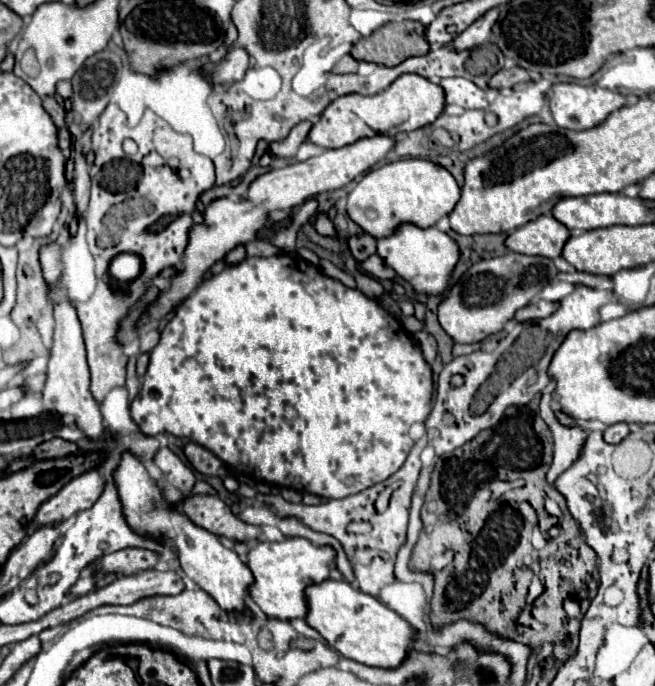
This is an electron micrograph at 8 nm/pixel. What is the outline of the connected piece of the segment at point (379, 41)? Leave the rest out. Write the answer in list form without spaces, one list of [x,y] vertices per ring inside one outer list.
[[[404,20],[396,26],[396,22],[388,22],[384,26],[380,26],[378,30],[374,30],[368,38],[360,38],[354,46],[352,46],[352,58],[358,62],[376,62],[376,64],[384,64],[384,66],[398,66],[400,62],[404,62],[410,56],[422,56],[428,52],[428,42],[424,40],[424,26],[420,22],[412,20]]]

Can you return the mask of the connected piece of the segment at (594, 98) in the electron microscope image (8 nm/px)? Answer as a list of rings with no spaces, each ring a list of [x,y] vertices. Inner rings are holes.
[[[562,82],[562,84],[552,84],[548,92],[548,102],[550,102],[550,112],[554,122],[560,128],[570,128],[570,130],[588,130],[594,128],[596,124],[604,122],[612,110],[622,108],[624,96],[618,94],[616,90],[600,88],[600,86],[582,86],[582,84],[572,84],[572,82]]]

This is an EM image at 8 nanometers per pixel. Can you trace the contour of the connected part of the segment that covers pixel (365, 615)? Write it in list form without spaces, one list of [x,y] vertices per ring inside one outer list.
[[[330,578],[320,584],[308,586],[304,596],[308,604],[308,626],[318,630],[322,638],[342,656],[362,662],[366,666],[380,668],[396,668],[402,664],[404,654],[412,644],[414,630],[406,620],[396,616],[396,612],[386,608],[378,598],[352,588],[344,580]]]

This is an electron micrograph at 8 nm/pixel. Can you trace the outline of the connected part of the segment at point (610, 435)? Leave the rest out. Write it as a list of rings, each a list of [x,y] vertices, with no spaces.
[[[612,424],[612,426],[608,426],[604,430],[604,442],[618,444],[626,434],[628,434],[628,426],[626,424]]]

